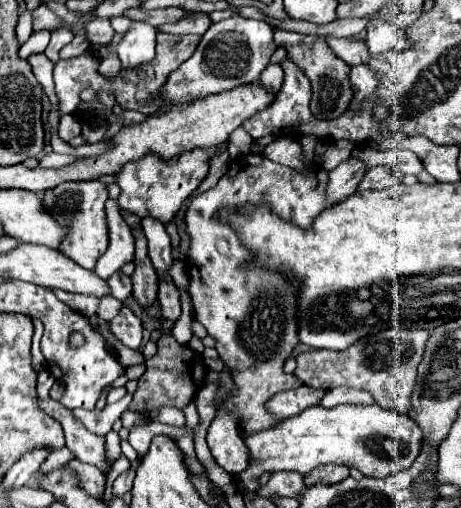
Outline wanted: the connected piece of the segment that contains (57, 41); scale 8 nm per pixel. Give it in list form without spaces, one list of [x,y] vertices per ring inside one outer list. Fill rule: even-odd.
[[[62,20],[62,26],[60,26],[60,28],[56,28],[56,30],[52,32],[52,40],[50,40],[48,48],[44,50],[44,54],[46,54],[52,62],[58,62],[58,52],[60,52],[66,44],[70,44],[70,42],[72,42],[72,38],[74,38],[72,30],[70,30],[70,28],[68,28],[68,24]]]

